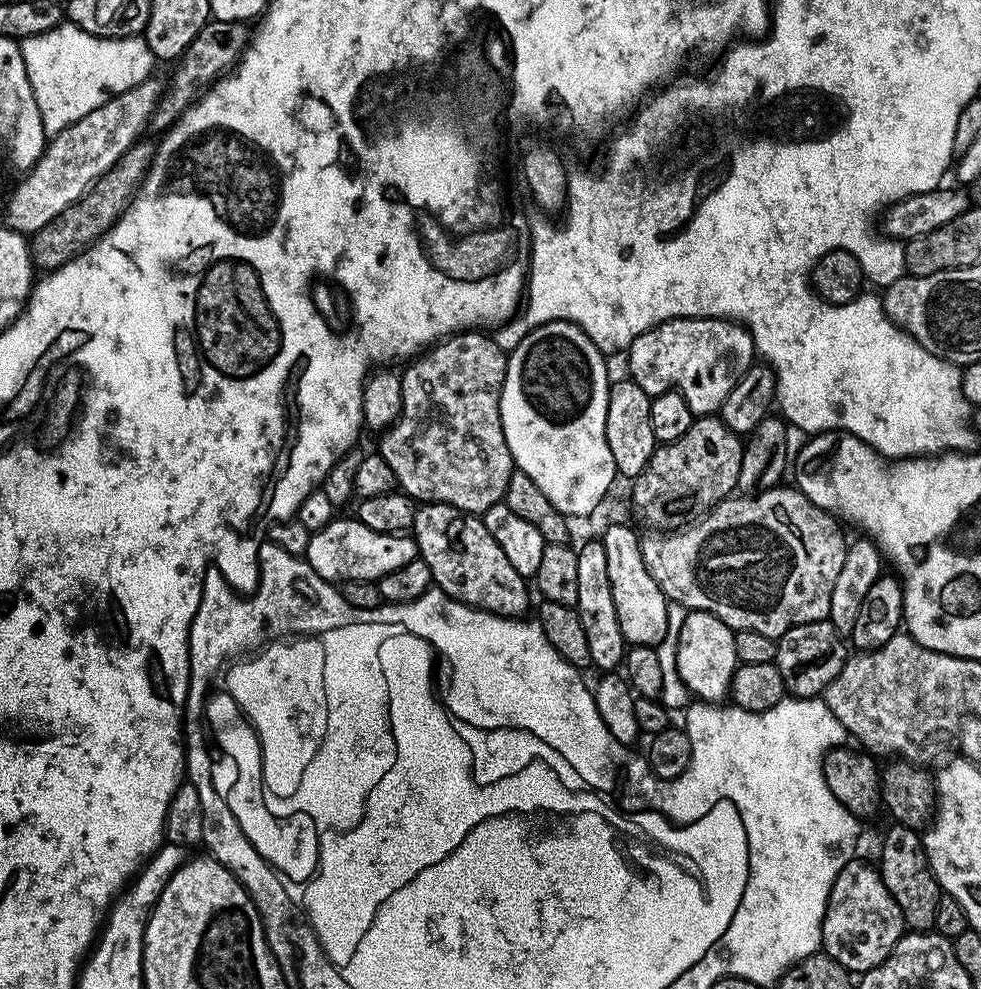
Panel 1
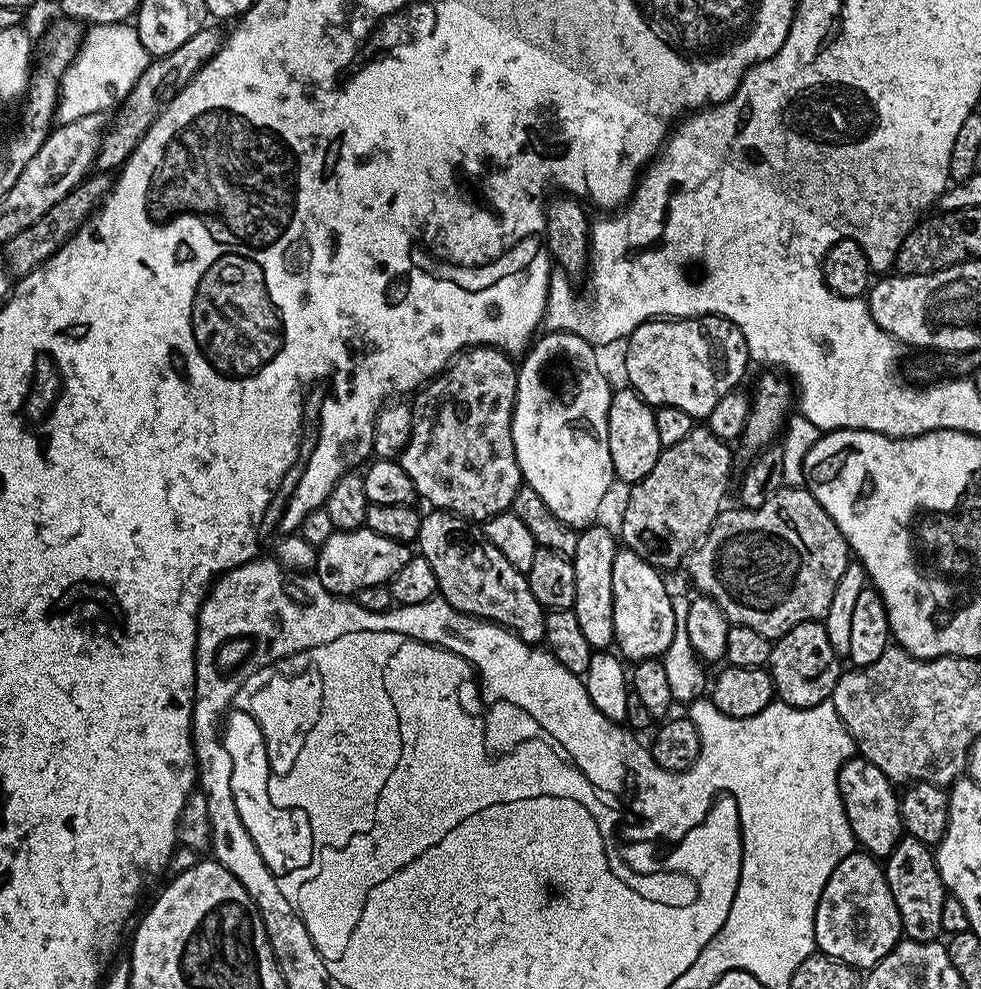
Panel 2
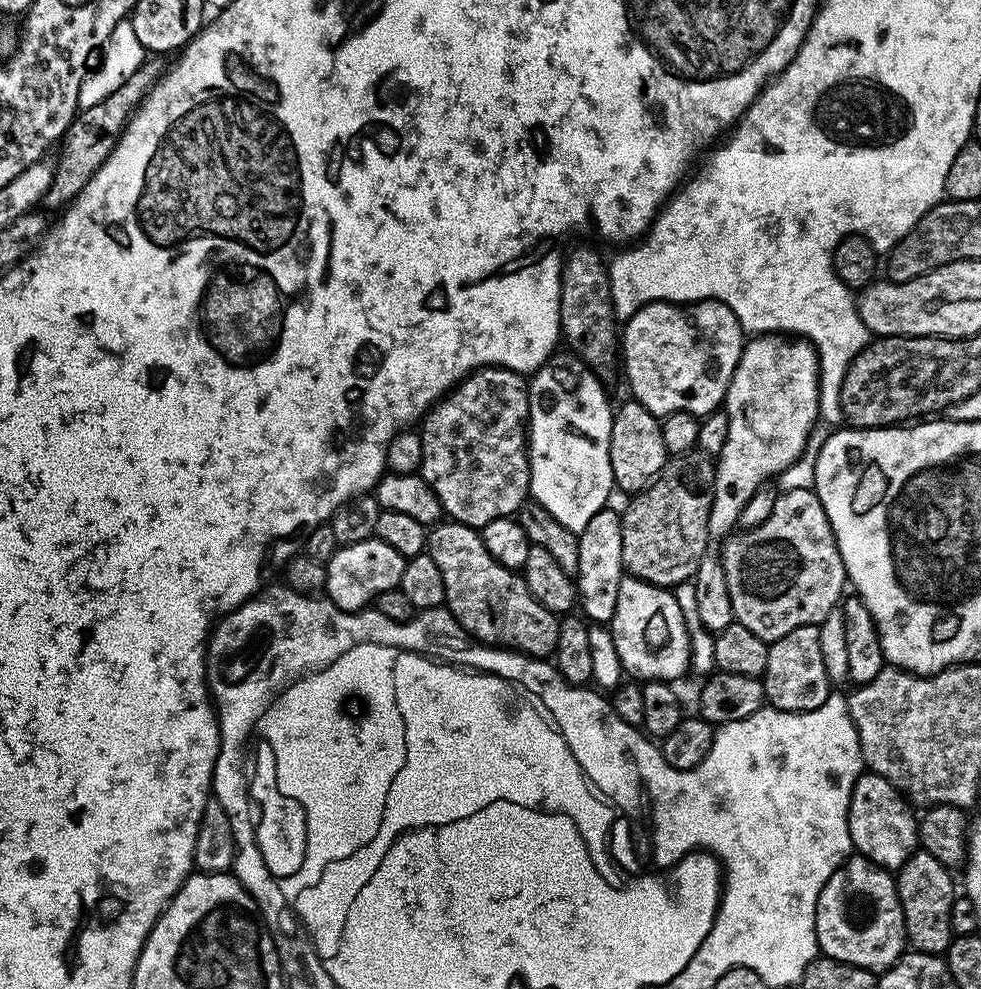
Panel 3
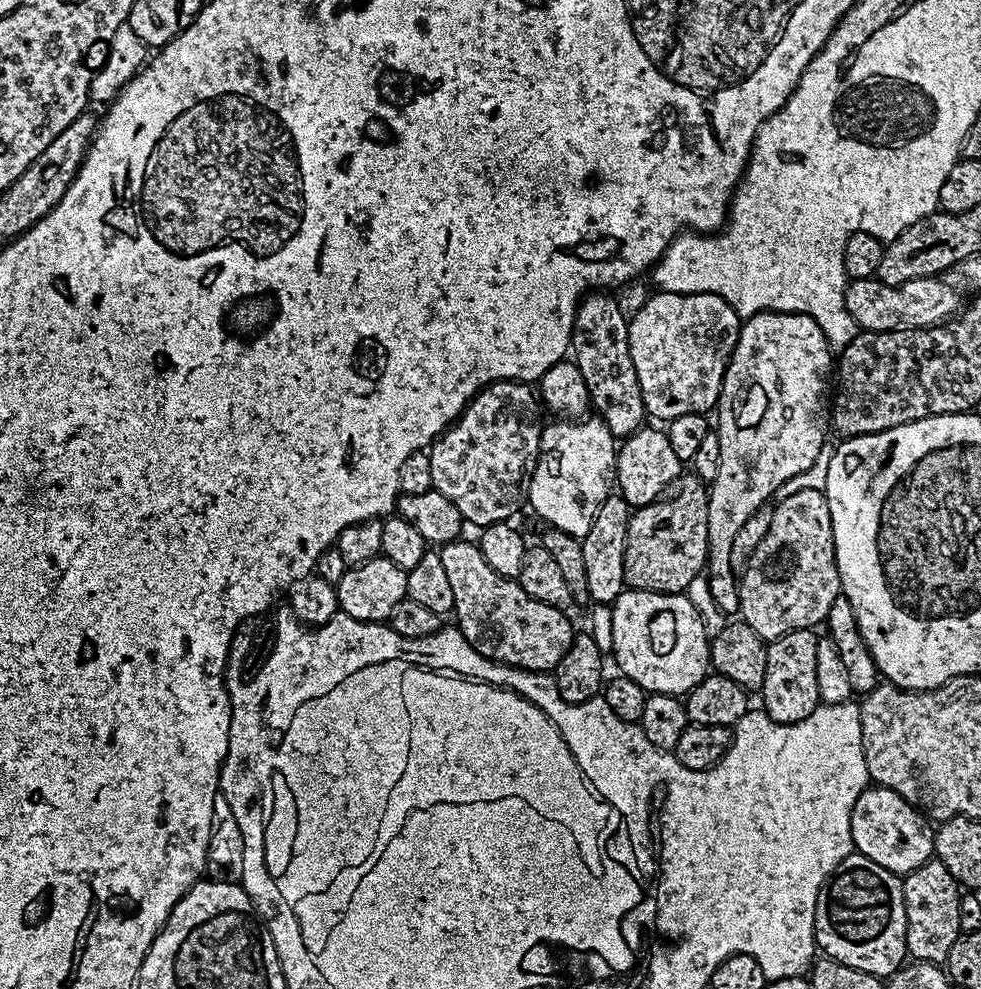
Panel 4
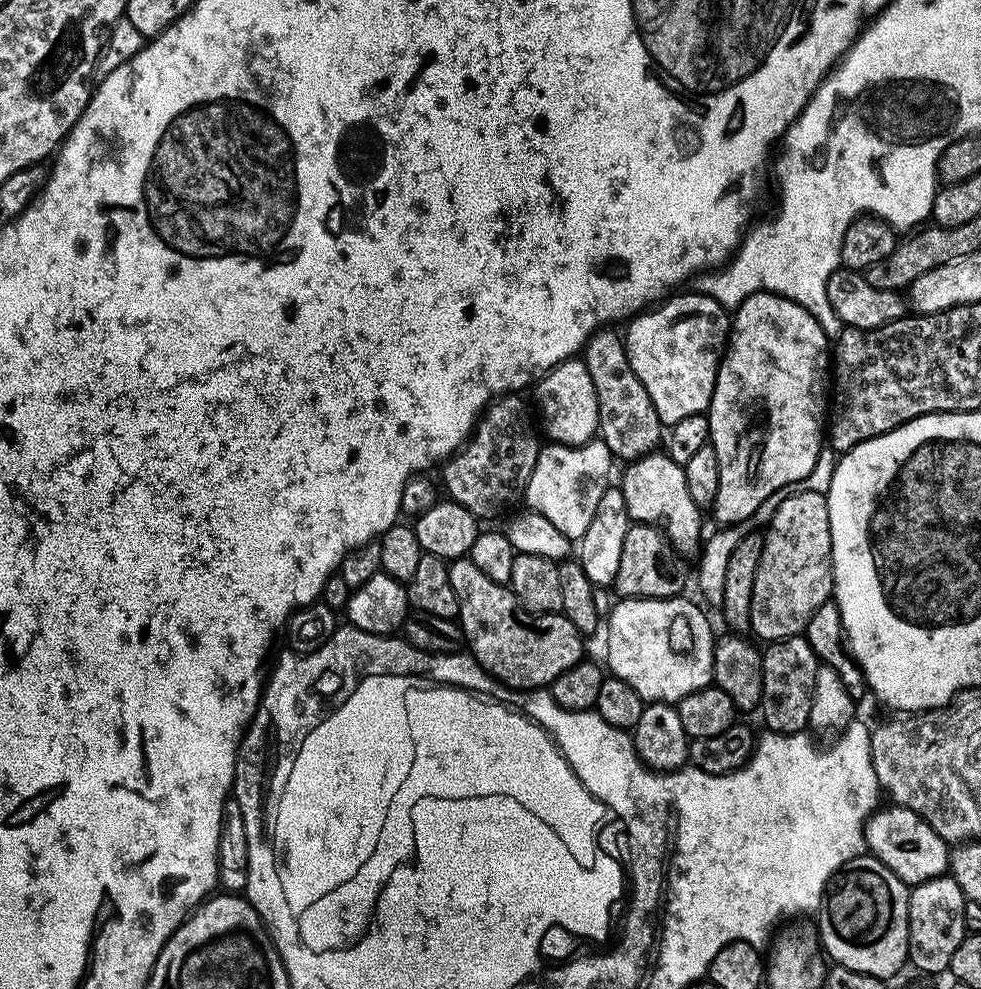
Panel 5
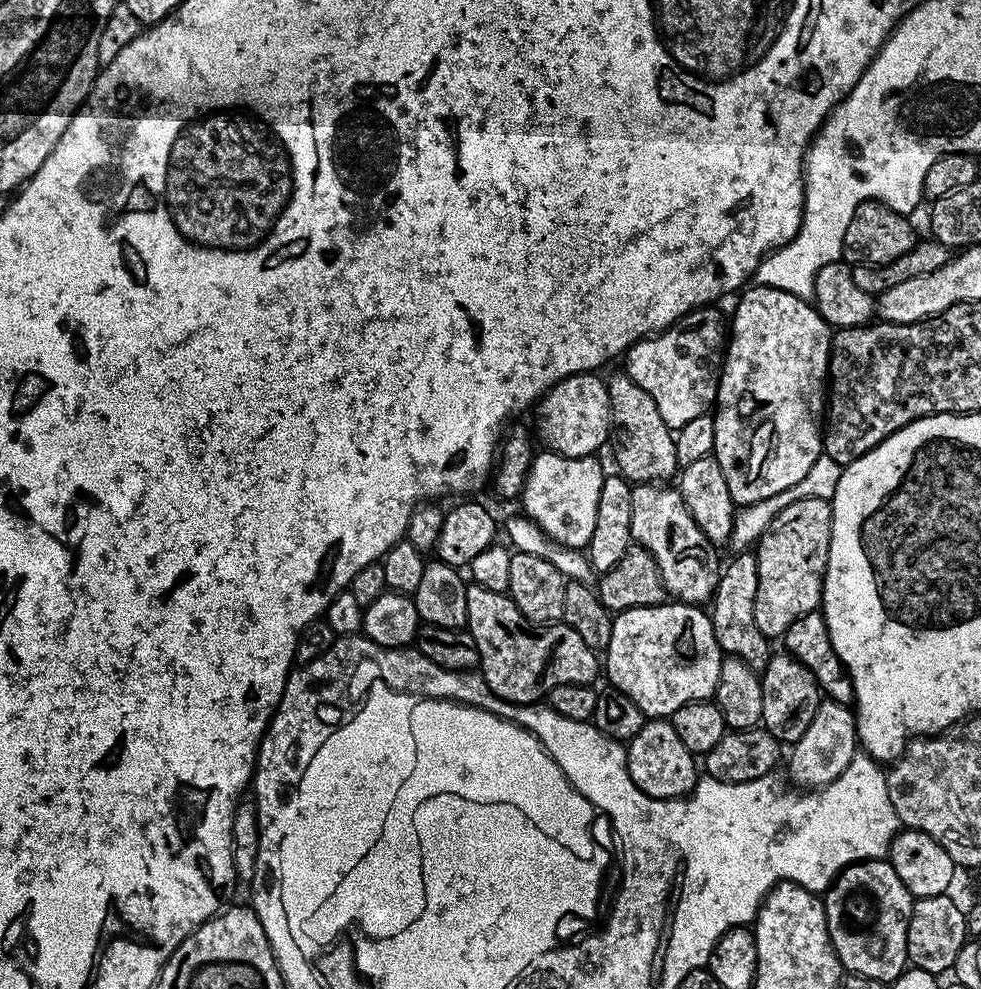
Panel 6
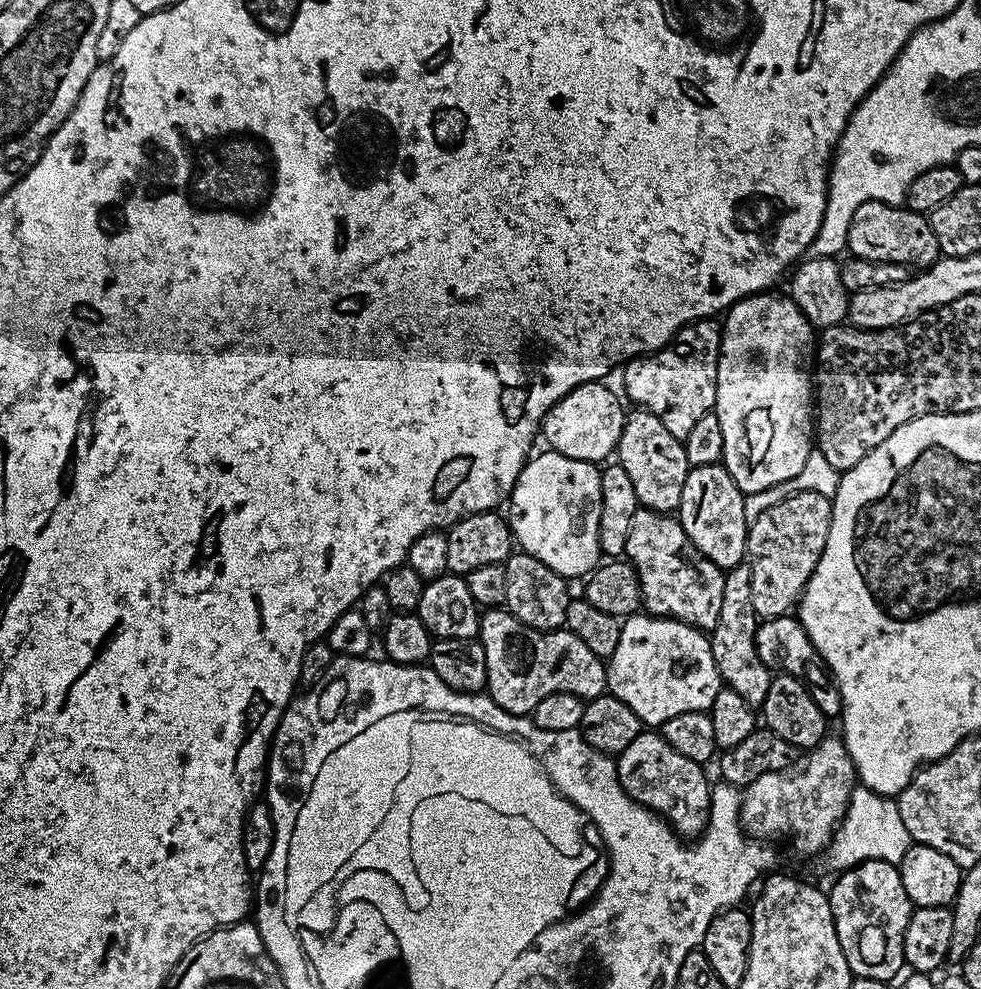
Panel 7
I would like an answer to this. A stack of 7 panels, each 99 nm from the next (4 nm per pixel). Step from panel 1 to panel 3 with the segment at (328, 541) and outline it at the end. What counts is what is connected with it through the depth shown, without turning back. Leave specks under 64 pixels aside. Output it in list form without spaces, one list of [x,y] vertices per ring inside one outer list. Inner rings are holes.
[[[375,538],[345,544],[337,547],[328,560],[324,592],[332,605],[344,612],[353,613],[367,609],[376,601],[378,594],[386,594],[386,590],[399,588],[405,563],[406,557],[398,554],[394,546],[386,546],[386,542]]]

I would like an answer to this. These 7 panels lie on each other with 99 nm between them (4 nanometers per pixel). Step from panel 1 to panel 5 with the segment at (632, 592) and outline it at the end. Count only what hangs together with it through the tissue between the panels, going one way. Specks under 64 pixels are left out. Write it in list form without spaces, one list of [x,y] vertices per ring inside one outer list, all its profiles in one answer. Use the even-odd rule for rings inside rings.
[[[620,598],[611,605],[610,611],[606,617],[606,628],[608,624],[607,671],[611,673],[611,675],[622,678],[622,682],[630,682],[630,686],[634,686],[634,690],[638,690],[638,694],[645,700],[645,702],[676,704],[682,698],[686,698],[686,694],[690,694],[694,690],[702,690],[713,683],[712,645],[714,643],[714,631],[712,632],[712,624],[708,621],[707,614],[703,612],[705,609],[701,607],[699,603],[696,605],[694,601],[684,599],[685,598],[669,598],[667,600],[629,600],[627,598]]]

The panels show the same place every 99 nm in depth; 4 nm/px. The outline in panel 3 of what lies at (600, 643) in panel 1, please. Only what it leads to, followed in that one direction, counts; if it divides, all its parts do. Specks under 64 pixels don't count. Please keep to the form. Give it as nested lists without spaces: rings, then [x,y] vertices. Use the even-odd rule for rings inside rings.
[[[605,506],[590,518],[586,530],[578,533],[578,570],[575,574],[578,608],[593,625],[604,626],[609,623],[618,606],[618,586],[624,579],[624,563],[622,562],[622,526],[621,513]]]

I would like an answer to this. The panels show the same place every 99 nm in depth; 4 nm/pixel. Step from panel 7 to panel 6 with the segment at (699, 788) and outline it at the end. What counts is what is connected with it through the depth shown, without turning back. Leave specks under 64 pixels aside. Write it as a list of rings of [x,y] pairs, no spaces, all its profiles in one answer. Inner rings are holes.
[[[668,718],[645,719],[642,730],[638,730],[638,734],[627,741],[626,767],[630,770],[632,784],[649,798],[683,798],[696,787],[698,779],[697,757],[686,750],[682,738],[678,738]]]

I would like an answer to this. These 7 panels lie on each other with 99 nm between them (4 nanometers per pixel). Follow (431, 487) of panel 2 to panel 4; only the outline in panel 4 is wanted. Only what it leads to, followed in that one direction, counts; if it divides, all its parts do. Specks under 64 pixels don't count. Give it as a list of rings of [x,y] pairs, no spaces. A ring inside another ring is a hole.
[[[499,380],[480,389],[460,417],[427,449],[433,489],[446,494],[469,525],[502,524],[511,521],[520,507],[525,507],[528,487],[540,461],[540,443],[545,429],[545,425],[540,424],[540,410],[541,401],[531,383]]]

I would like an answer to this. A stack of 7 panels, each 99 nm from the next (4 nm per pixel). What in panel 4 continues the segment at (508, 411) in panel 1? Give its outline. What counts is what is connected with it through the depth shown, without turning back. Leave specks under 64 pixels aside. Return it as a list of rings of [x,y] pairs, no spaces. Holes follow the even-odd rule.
[[[599,418],[579,422],[548,424],[540,443],[540,461],[528,487],[527,503],[545,521],[545,525],[566,530],[583,538],[594,522],[598,506],[613,491],[616,479],[617,437]]]

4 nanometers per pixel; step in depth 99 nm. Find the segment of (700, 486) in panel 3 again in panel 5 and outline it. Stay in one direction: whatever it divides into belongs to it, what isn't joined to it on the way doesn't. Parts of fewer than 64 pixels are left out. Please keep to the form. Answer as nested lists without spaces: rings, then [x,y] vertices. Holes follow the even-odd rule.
[[[633,523],[622,541],[622,559],[614,585],[617,597],[629,600],[667,600],[681,595],[684,588],[685,557],[668,543],[661,529],[650,524]]]

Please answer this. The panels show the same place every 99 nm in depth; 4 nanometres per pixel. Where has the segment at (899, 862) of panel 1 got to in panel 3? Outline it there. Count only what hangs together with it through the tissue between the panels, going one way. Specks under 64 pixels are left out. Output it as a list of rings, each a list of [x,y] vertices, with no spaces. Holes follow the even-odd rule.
[[[923,850],[913,852],[895,873],[896,889],[904,915],[904,935],[915,951],[933,954],[944,954],[948,951],[953,938],[950,906],[953,898],[958,895],[957,885],[956,888],[952,885],[952,875],[945,864],[934,858],[934,854]]]

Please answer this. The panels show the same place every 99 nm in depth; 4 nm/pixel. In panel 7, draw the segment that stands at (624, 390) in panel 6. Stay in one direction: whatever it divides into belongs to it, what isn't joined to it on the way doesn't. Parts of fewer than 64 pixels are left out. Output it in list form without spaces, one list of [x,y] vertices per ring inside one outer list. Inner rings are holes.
[[[636,408],[627,413],[614,456],[630,477],[634,494],[638,494],[640,507],[669,514],[679,509],[682,486],[686,486],[690,467],[684,442],[681,437],[670,434],[670,430],[666,430],[666,426],[662,426],[662,422],[654,414],[650,414],[645,408]]]

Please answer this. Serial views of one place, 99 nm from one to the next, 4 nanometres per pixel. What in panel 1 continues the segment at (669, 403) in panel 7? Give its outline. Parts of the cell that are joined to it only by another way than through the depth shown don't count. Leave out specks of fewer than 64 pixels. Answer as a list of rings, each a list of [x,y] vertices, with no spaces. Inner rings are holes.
[[[677,318],[666,320],[656,327],[648,329],[632,341],[632,347],[627,349],[628,368],[631,379],[636,381],[642,390],[650,397],[660,396],[664,392],[677,391],[686,398],[690,410],[694,414],[719,413],[722,402],[730,390],[734,390],[741,378],[753,367],[754,349],[752,336],[747,328],[739,323],[723,318]]]

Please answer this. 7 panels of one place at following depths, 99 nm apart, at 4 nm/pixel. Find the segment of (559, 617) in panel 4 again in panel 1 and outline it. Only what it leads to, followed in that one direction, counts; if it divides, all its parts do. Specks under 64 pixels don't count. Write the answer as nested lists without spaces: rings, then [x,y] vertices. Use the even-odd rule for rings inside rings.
[[[424,502],[417,507],[410,529],[419,559],[430,566],[432,583],[453,600],[461,600],[469,608],[481,608],[493,616],[520,618],[528,608],[525,577],[510,566],[498,542],[490,538],[479,515],[458,510],[449,504]]]

